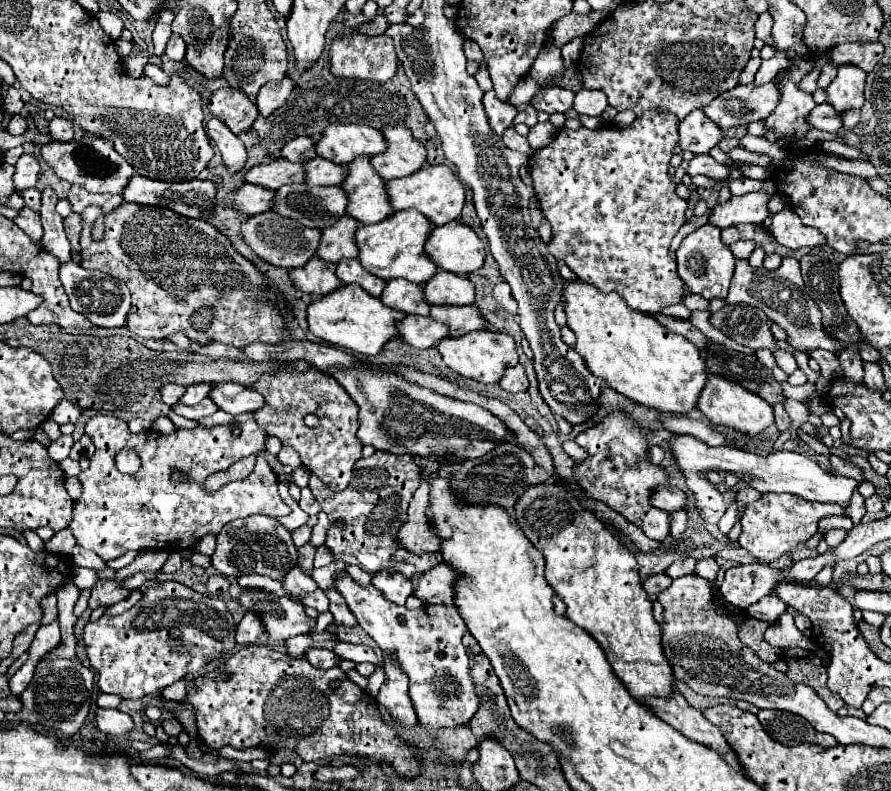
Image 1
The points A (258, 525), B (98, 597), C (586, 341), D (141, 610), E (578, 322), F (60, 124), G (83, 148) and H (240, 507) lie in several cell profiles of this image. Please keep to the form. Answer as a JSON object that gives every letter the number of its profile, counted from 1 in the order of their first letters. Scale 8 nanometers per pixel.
{"A":1,"B":2,"C":3,"D":4,"E":3,"F":5,"G":6,"H":7}

